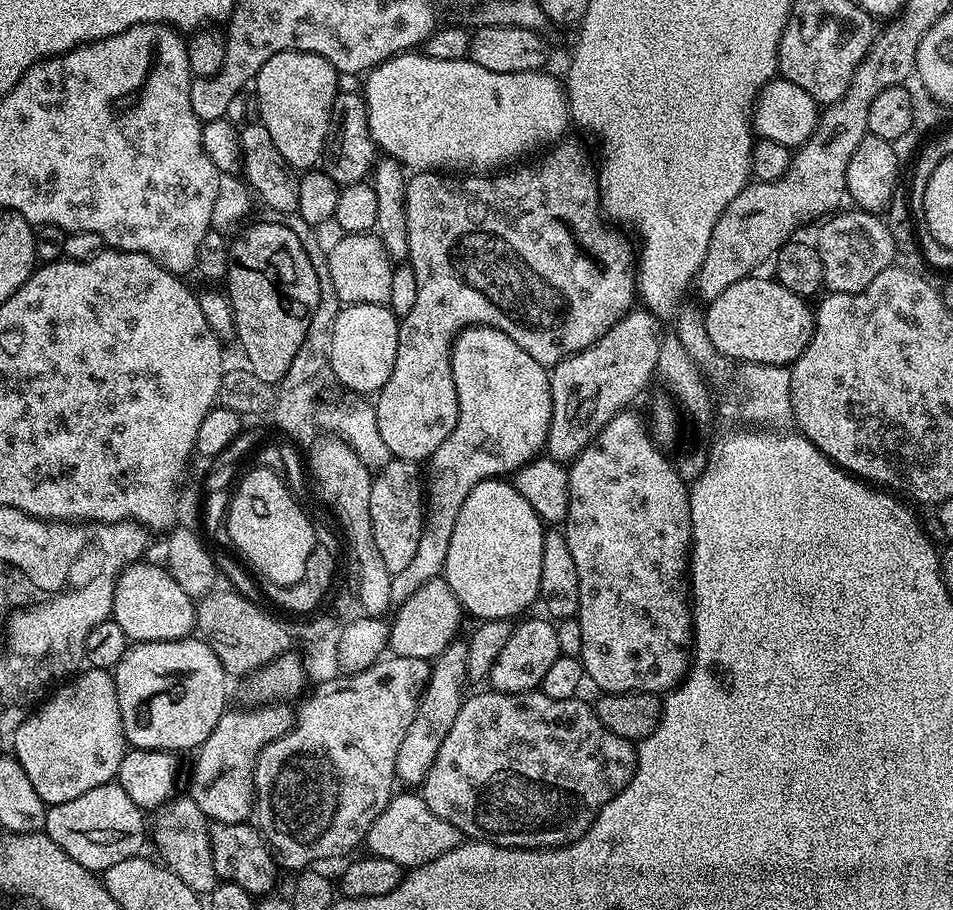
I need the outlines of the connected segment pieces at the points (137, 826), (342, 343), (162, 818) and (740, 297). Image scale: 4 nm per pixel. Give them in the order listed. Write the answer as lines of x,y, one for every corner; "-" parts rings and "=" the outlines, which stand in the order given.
113,782
94,786
94,790
86,790
86,794
70,798
70,802
51,805
44,813
43,831
47,832
48,837
54,842
58,842
58,846
62,846
62,850
70,854
74,862
86,866
94,873
103,874
110,866
114,866
114,862
126,862
126,858
141,855
143,848
140,847
146,844
146,816
145,820
144,816
145,813
132,801
130,794
122,790
120,783
=
350,304
341,307
334,321
328,368
352,394
375,394
390,378
398,354
400,320
387,304
=
191,795
178,796
155,809
153,816
156,817
150,820
150,844
156,847
155,855
164,867
178,874
186,886
201,894
211,894
216,888
218,877
214,870
214,854
210,850
210,821
202,814
202,810
198,810
198,802
194,802
=
751,274
734,282
732,286
727,287
722,294
719,294
718,298
714,298
707,305
708,313
702,316
702,321
710,342
717,348
721,356
729,361
732,359
745,364
788,366
793,360
798,359
802,350
806,350
812,337
814,312
811,307
808,309
808,304
809,301
805,297
786,290
786,286
779,284
775,278
763,280
760,274

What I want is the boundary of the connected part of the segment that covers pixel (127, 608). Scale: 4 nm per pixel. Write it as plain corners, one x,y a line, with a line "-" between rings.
137,562
135,564
128,565
125,568
124,573
120,575
119,582
116,584
115,600
112,603
112,615
111,619
118,622
118,626
122,626
122,630
128,635
129,641
143,642
146,640
182,640
193,635
196,628
196,604
193,597
186,594
186,590
182,590
182,586
178,586
178,582
174,582
172,573
168,571
167,567
161,566
160,568
156,564
144,564
145,562

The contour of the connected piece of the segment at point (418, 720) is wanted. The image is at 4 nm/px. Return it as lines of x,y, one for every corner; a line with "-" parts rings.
457,638
451,640
436,659
431,661
428,681
424,683
424,693
420,695
420,701
414,710
414,722
410,722
410,727
402,738
402,746
398,746
396,775
401,785
423,785
430,766
434,766
434,758
438,758
438,749
442,747
446,734
450,734
450,726
454,726
454,718
458,718
458,710
462,710
466,699
464,684
469,683
466,670
467,653
467,639

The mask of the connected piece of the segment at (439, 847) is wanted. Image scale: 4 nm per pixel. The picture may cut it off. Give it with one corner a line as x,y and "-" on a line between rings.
412,790
393,795
392,800
374,818
366,837
366,848
369,853
378,858
390,858
390,862
398,862
398,866
411,870
422,866
426,862
434,862
442,854
457,848
462,843
458,826
450,826
446,818
438,818
430,806
426,806
423,795
416,796

